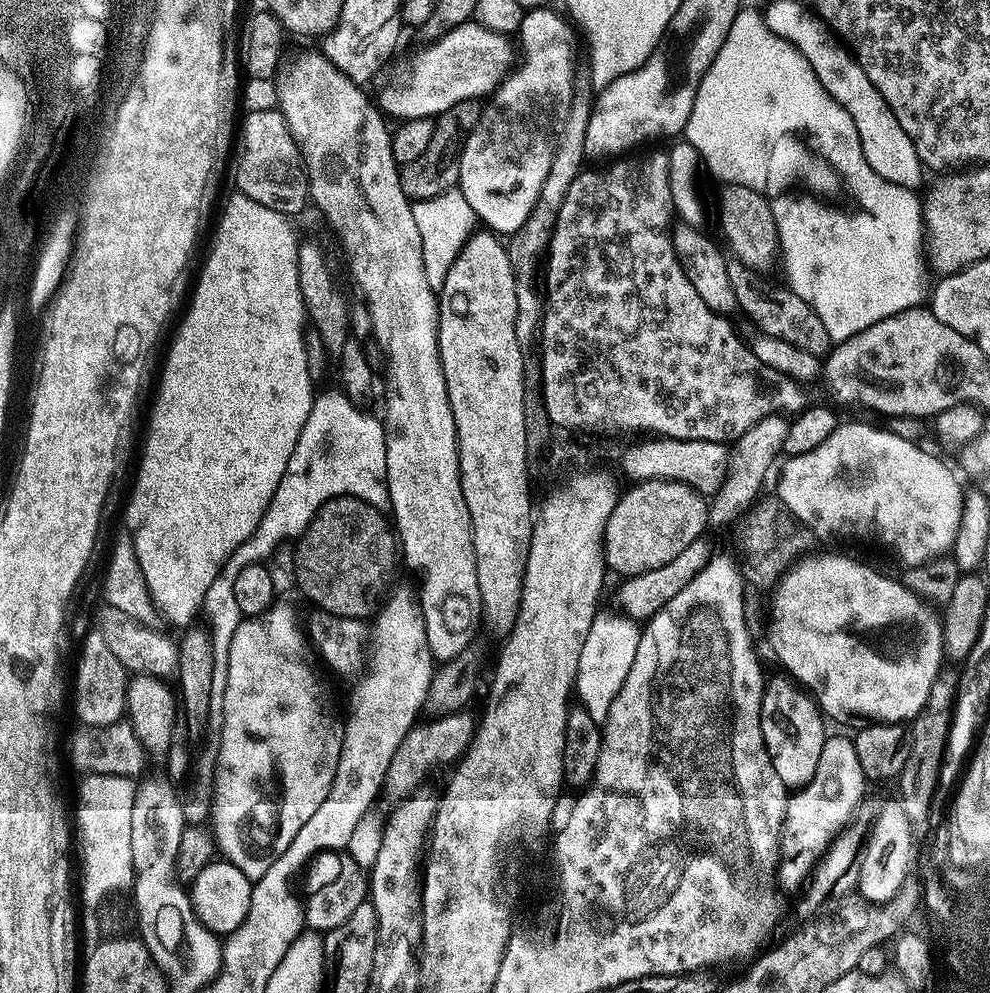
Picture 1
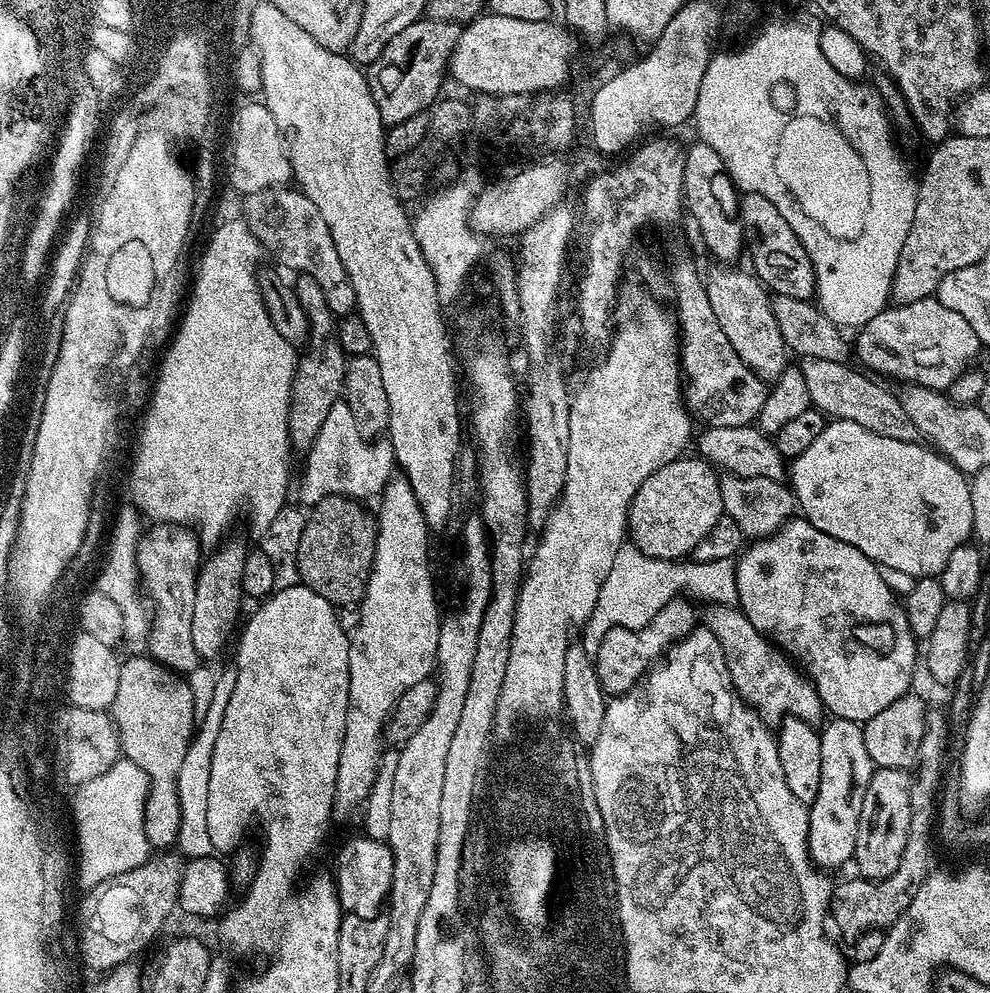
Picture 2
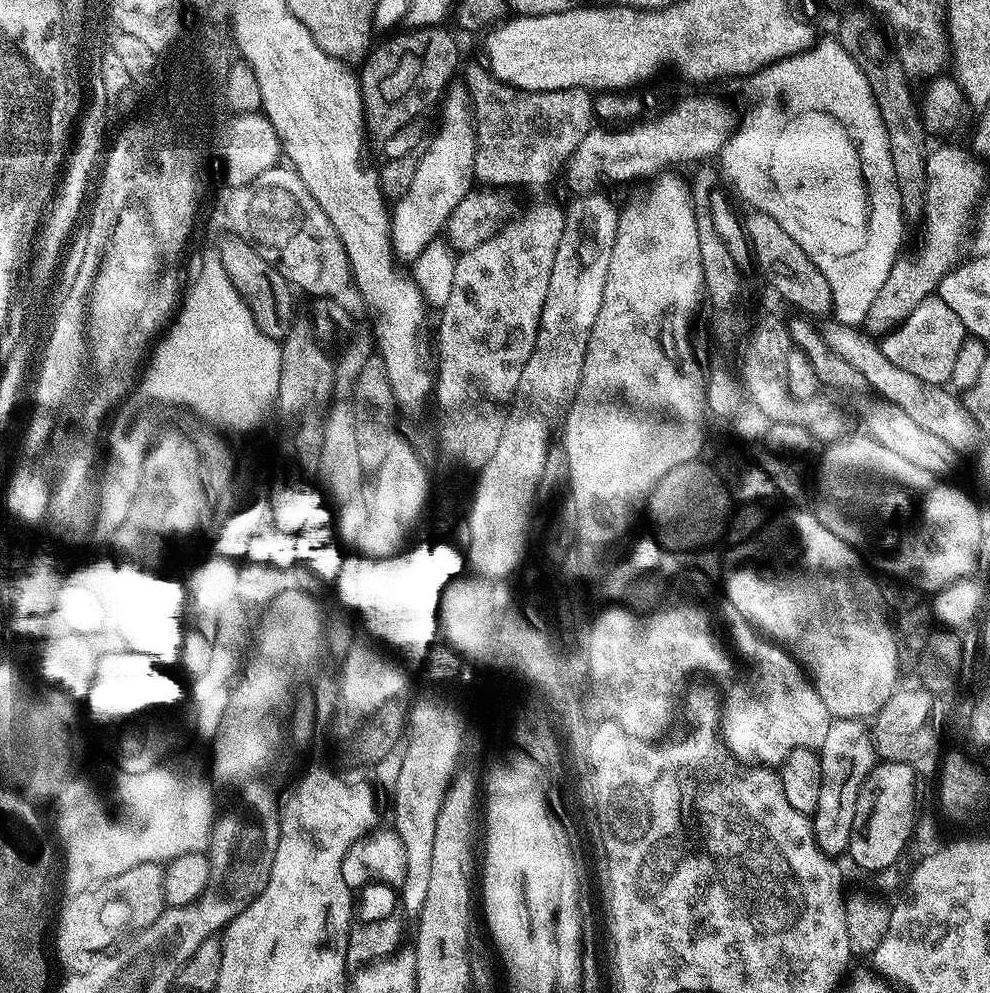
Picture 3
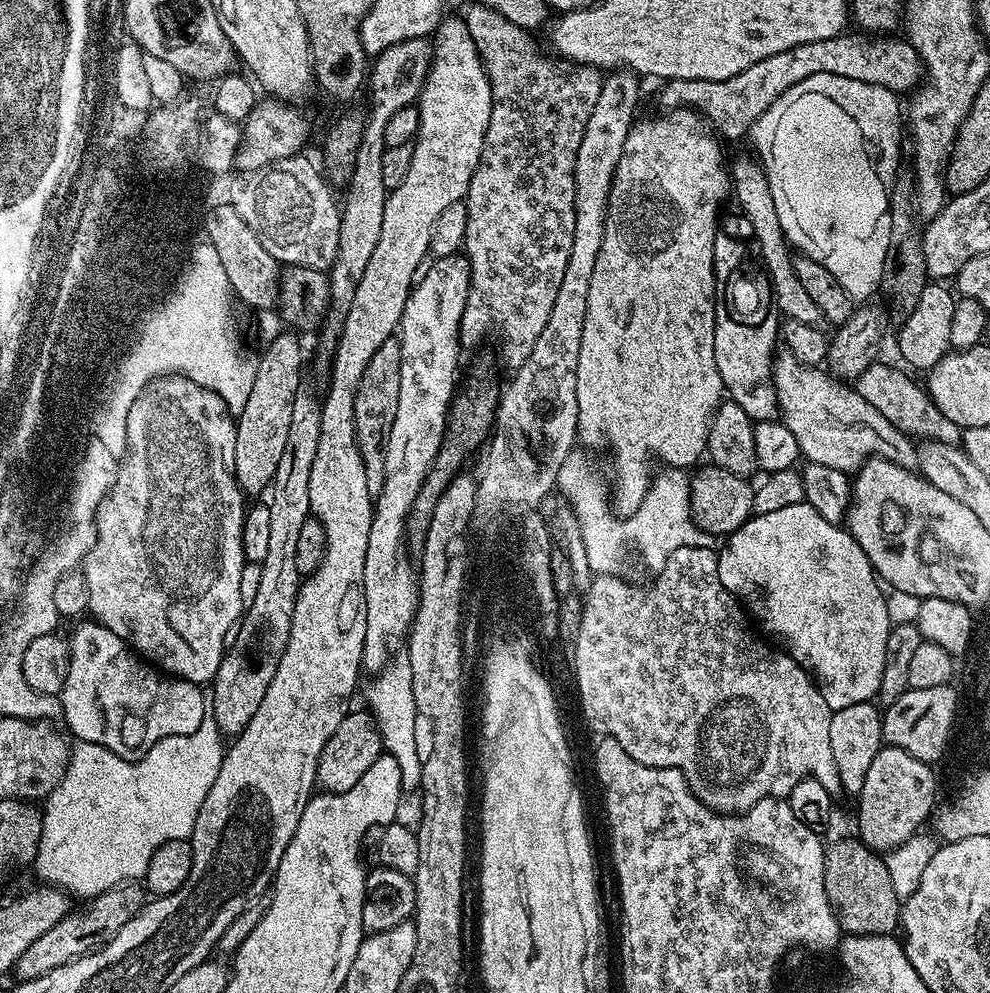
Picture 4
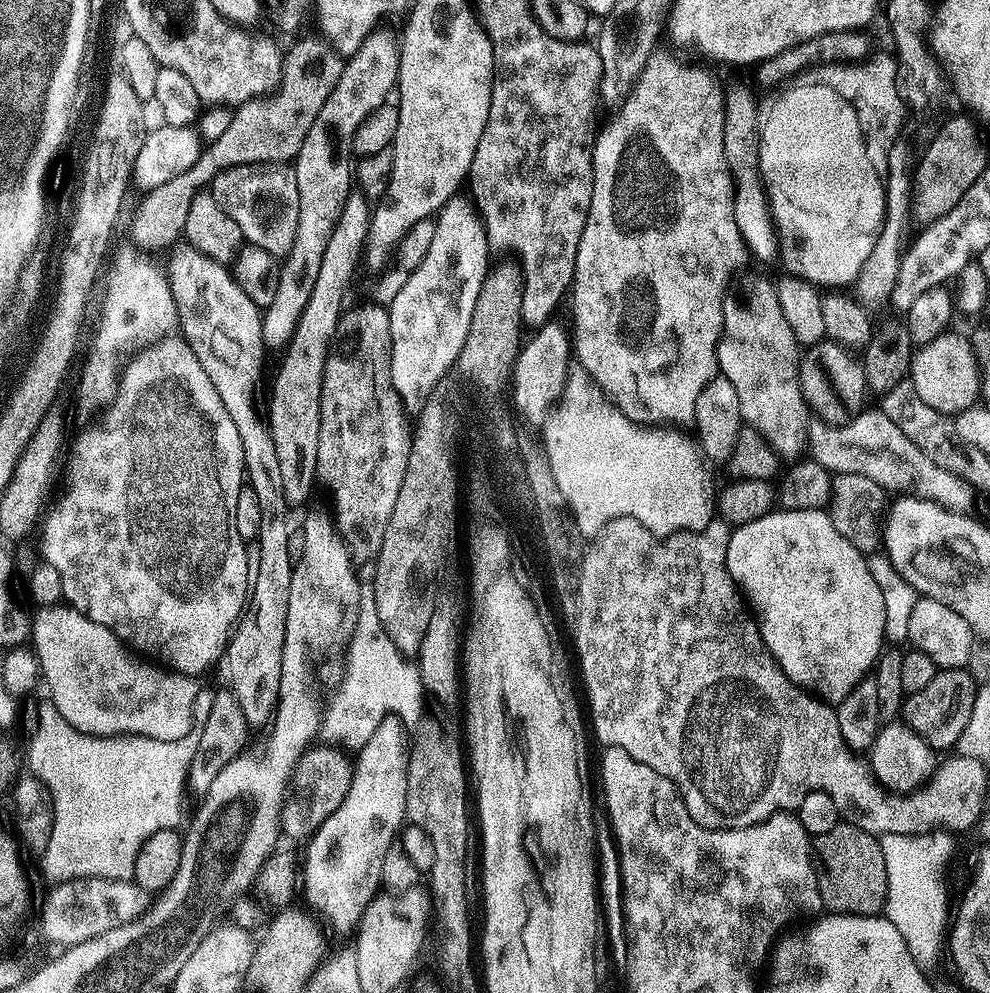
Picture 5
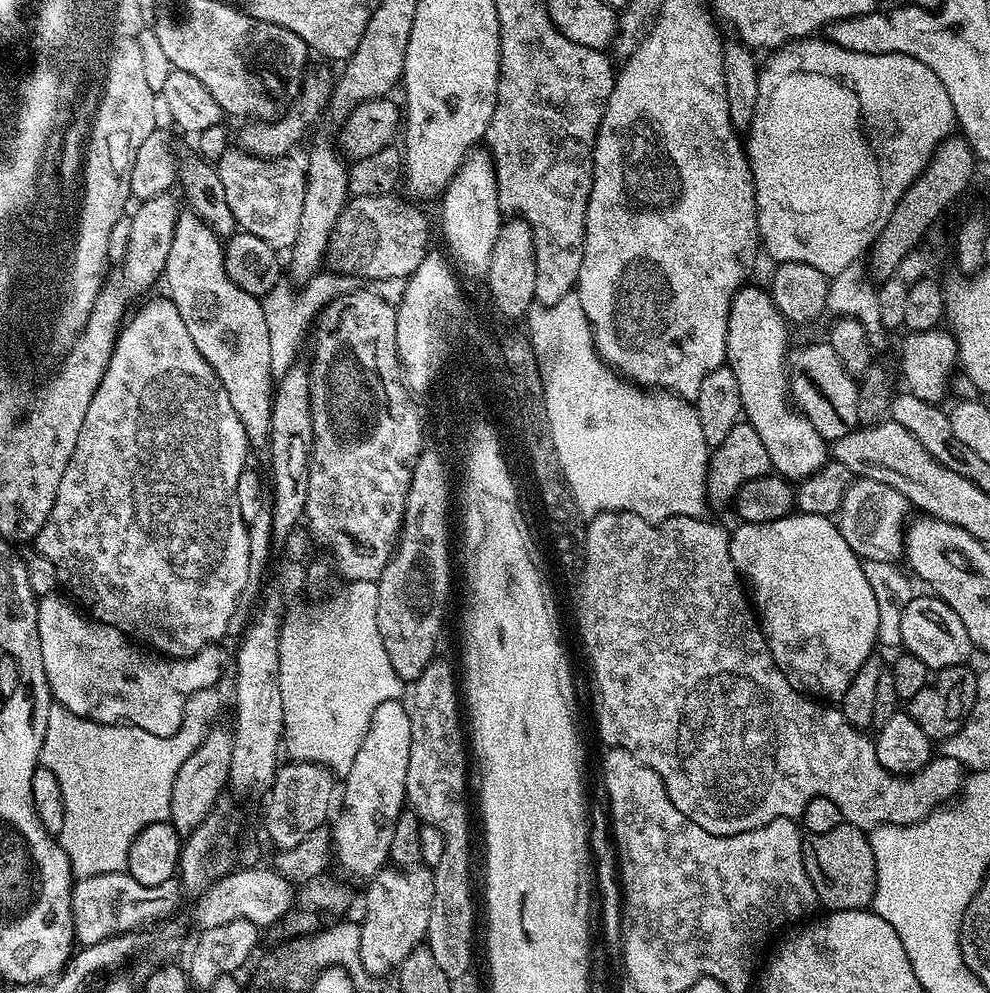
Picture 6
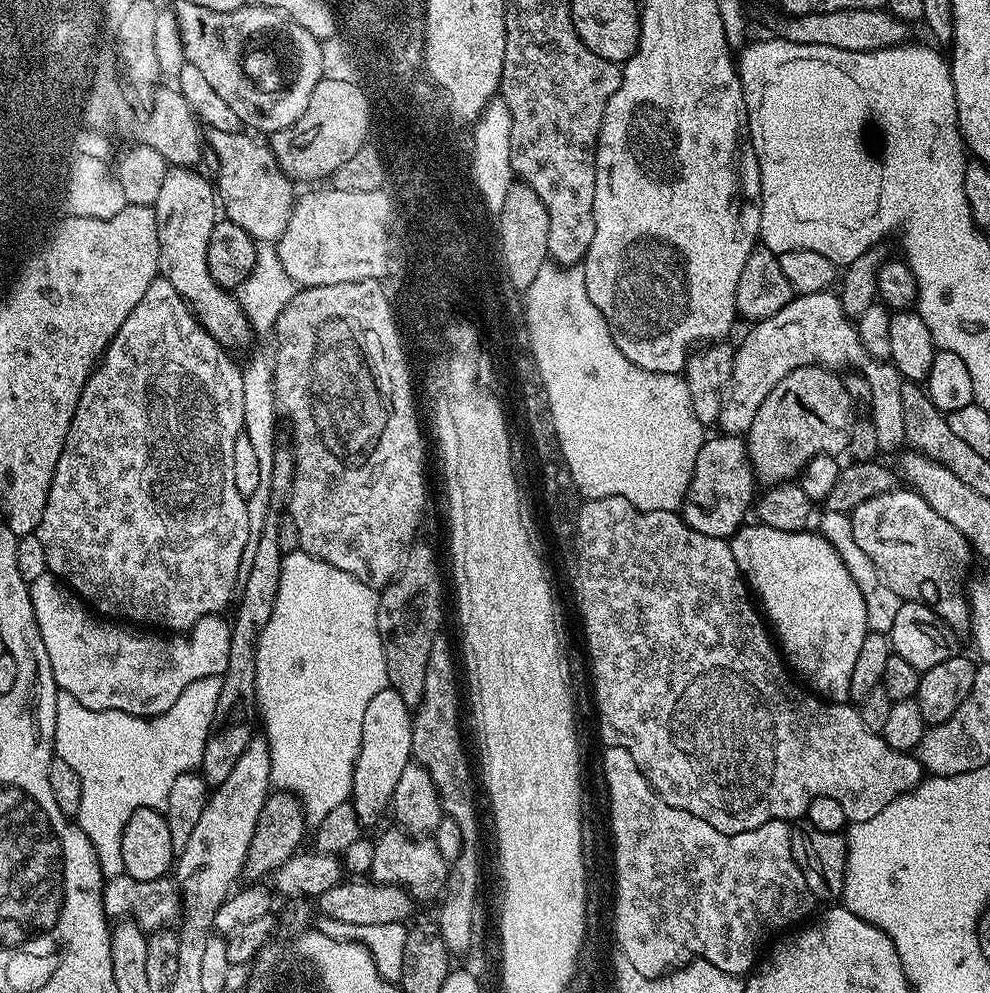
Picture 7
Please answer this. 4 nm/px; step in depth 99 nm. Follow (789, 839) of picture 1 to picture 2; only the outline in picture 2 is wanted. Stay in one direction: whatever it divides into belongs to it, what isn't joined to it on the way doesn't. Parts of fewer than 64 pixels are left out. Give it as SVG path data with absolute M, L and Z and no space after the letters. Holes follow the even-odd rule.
M829 719L829 724L820 732L822 750L822 782L818 782L818 798L808 810L808 855L813 865L820 870L840 868L856 855L858 842L858 814L862 814L862 798L866 798L866 786L874 771L872 759L866 754L863 727L854 720Z

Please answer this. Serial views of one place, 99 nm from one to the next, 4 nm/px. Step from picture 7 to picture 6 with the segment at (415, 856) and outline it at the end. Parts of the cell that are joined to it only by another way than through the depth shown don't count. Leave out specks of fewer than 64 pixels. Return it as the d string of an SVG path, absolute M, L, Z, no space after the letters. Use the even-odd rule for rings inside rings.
M385 866L371 876L367 881L368 889L364 892L364 921L360 924L358 937L360 940L360 958L359 967L364 967L372 976L384 976L388 971L399 969L400 963L406 958L406 954L410 954L410 950L421 947L422 941L428 935L428 927L430 926L430 906L434 903L434 878L432 877L432 868L428 866Z

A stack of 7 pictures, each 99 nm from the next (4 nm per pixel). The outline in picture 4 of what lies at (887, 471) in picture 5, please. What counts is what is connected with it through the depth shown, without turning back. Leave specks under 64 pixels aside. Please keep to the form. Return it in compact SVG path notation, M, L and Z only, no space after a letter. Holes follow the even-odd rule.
M781 347L772 362L772 385L776 388L779 419L790 430L790 434L794 434L794 442L798 442L800 455L807 463L830 466L830 470L842 470L852 474L866 461L876 457L894 462L903 468L916 468L917 447L913 441L903 432L899 432L886 418L882 418L882 414L878 414L878 410L874 410L874 406L866 402L866 398L856 393L855 387L840 383L823 367L798 362L798 358L794 358L788 348Z

